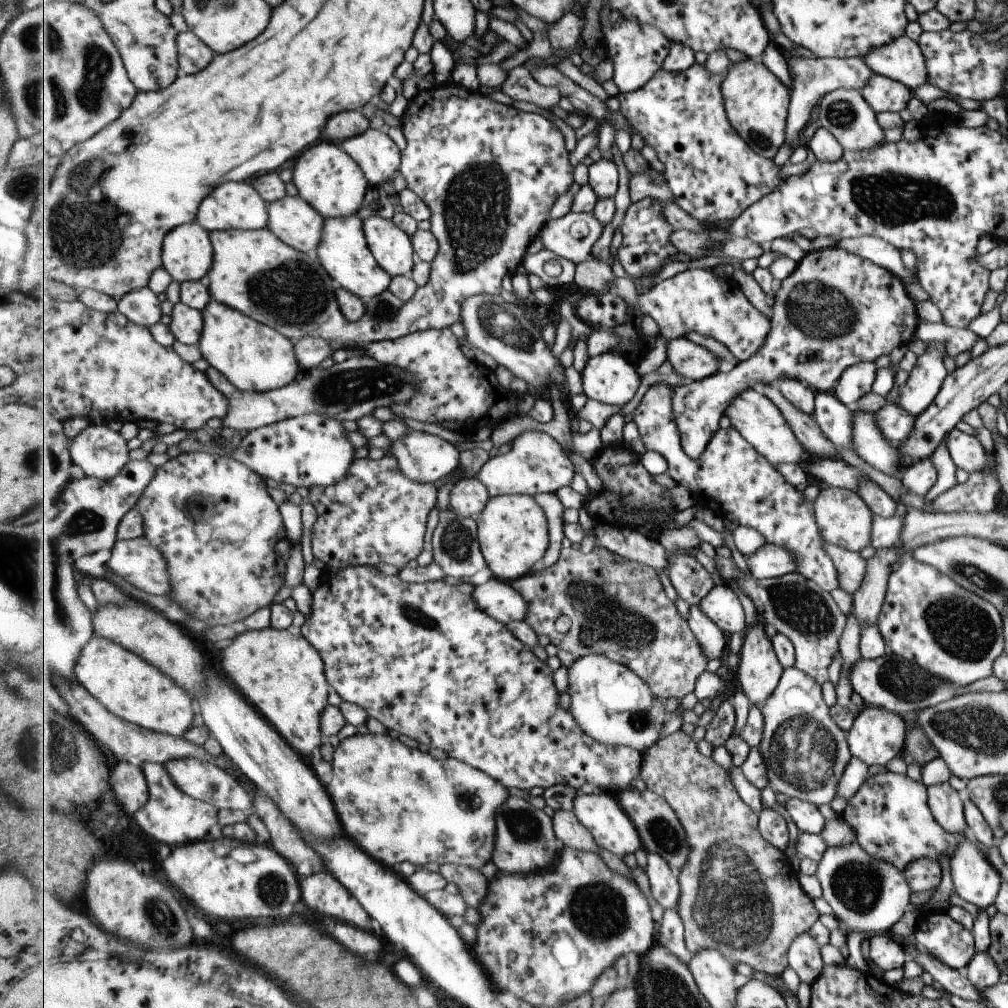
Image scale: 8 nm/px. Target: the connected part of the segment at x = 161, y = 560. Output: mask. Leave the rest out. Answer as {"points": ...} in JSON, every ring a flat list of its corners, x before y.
{"points":[[145,537,119,539,112,549,108,568,143,592,167,597,173,592,167,558]]}

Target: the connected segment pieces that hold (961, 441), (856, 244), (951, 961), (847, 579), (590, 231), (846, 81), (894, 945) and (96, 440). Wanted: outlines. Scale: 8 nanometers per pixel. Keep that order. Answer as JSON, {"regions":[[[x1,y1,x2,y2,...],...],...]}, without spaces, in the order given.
{"regions":[[[953,428,945,436,945,448,949,451,955,469,966,473,992,472,996,474,993,454,987,453,974,438]],[[868,236,867,239,859,237,848,237,837,240,834,247,844,249,847,253,853,255,861,254,870,262,887,270,902,283,909,283,916,280,913,271,906,270,900,260,899,250,891,244,885,243,880,237]],[[921,911,910,937,921,952,927,952,948,968,957,971,974,956,974,939,969,931,951,920,947,912,929,914]],[[824,544,826,553,833,560,839,572,840,589,853,595,861,585,866,574,866,560,859,553,837,546]],[[573,213,551,219,540,233,538,239,544,249,575,263,588,261,593,248,601,239,606,225,593,213]],[[788,54,787,60,794,84,792,85,792,100,790,101,786,142,793,149,796,149,804,145,802,133,808,125,811,109,815,108,821,96,837,88,859,91,873,73,869,71,869,68,865,67,861,57,845,57,841,59,836,57,817,57,814,60,812,57,802,59]],[[886,934,876,935,868,939,869,959,877,969,884,972,901,967,907,960,898,940]],[[93,422,77,438,71,437,69,452,74,464,79,465,86,476,101,480,119,476,131,461,127,440,101,422]]]}

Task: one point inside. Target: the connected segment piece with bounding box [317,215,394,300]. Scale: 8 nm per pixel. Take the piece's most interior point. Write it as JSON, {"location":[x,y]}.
{"location":[344,252]}

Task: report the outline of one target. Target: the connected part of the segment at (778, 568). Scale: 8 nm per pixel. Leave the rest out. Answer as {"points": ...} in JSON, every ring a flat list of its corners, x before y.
{"points":[[766,543,755,554,745,558,747,567,757,579,771,579,796,573,792,553,778,545]]}

